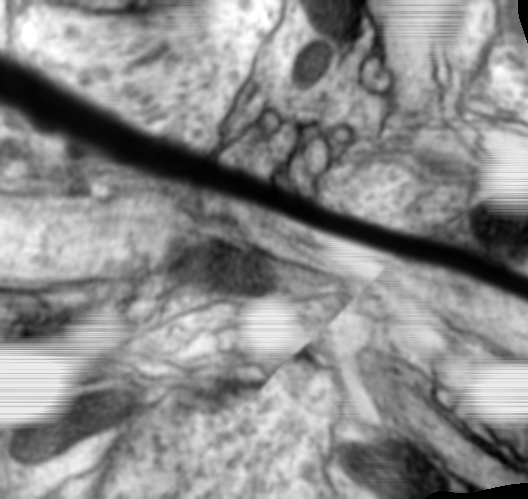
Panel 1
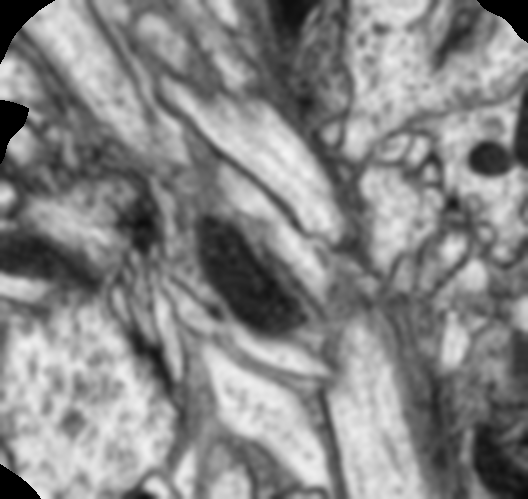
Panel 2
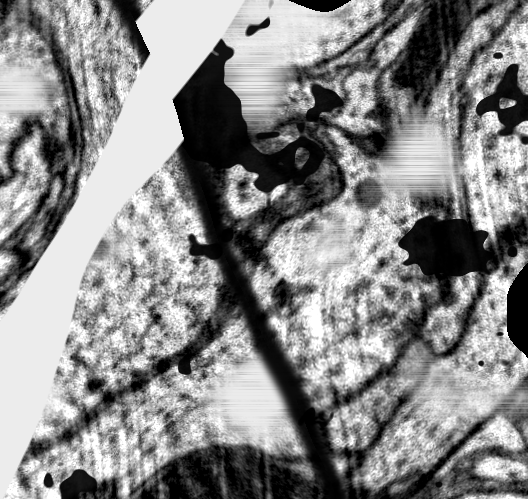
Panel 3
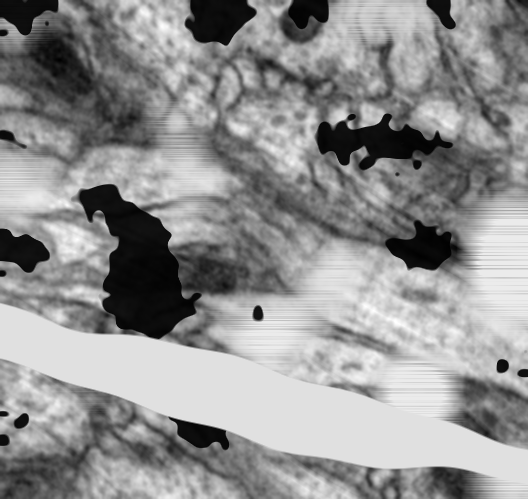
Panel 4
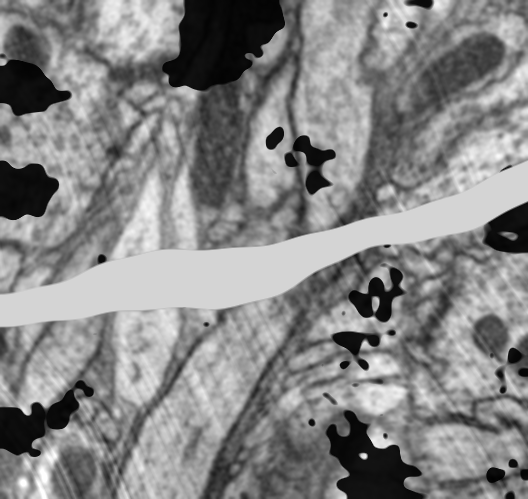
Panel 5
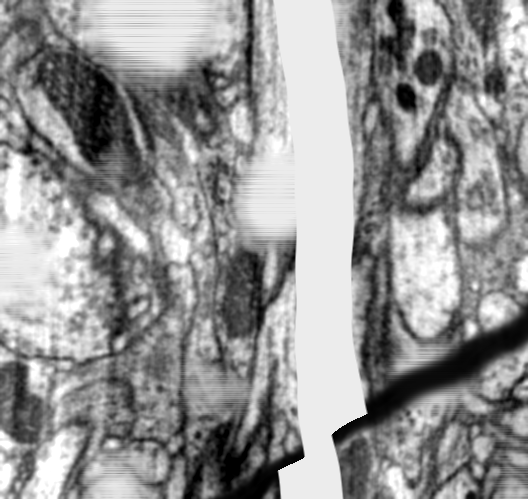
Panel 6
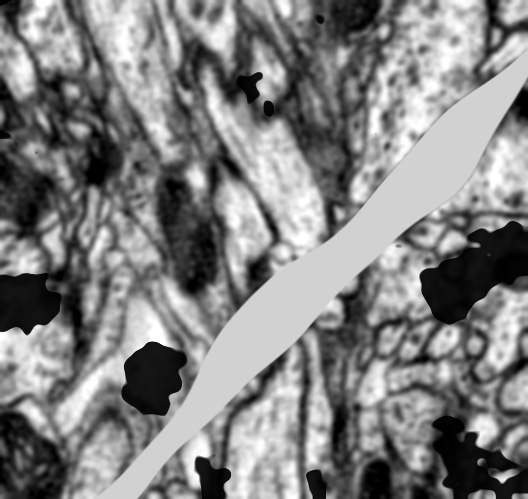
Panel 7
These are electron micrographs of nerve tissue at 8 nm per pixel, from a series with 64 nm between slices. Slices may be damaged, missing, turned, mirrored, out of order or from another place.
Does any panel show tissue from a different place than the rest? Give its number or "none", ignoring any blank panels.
3

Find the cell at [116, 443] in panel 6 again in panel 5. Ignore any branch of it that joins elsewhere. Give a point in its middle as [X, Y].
[84, 409]

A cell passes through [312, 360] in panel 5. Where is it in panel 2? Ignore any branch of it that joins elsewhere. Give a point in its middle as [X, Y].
[404, 277]

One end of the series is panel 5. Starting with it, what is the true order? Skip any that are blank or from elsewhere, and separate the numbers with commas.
5, 4, 2, 7, 1, 6

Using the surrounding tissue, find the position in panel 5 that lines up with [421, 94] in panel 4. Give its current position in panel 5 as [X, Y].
[419, 449]

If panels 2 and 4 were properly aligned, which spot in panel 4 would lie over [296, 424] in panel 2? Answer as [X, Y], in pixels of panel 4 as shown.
[340, 354]

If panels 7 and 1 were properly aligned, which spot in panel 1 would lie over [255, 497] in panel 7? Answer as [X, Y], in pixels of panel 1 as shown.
[482, 305]

